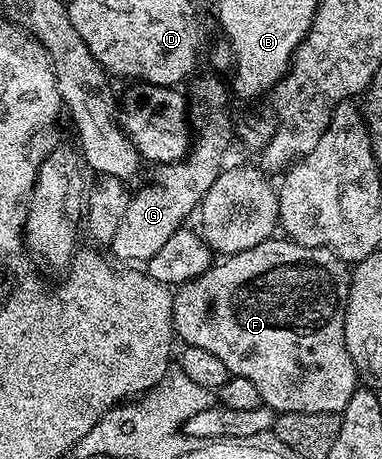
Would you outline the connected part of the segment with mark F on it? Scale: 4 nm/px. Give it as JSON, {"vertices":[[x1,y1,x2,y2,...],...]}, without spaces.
{"vertices":[[274,236,255,248,247,248,237,254,222,257,220,261,218,266,210,265,198,278,186,282,173,294,174,335,180,341,182,338,182,343,185,346,207,348,207,352,219,356,219,360,223,360,223,364,227,364,230,375,238,374,251,380,251,384,255,384,255,388,259,388,262,403,282,414,287,412,340,414,341,411,345,410,347,400,351,400,351,396,359,389,359,375,347,352,347,344,345,343,345,303,343,299,349,293,350,267,330,250,324,250,321,246,304,246,298,242,290,242,281,236]]}

